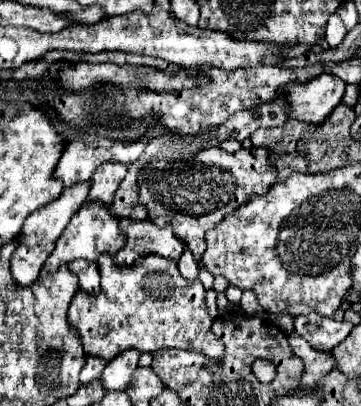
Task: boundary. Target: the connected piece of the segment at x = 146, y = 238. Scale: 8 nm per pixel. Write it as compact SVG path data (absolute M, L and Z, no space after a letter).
M123 218L121 232L127 238L125 238L123 248L115 254L115 260L119 264L131 264L147 252L155 252L165 258L179 260L179 256L187 248L187 244L175 236L171 224L167 224L165 228L159 228L153 224L151 218L145 218L145 220Z

